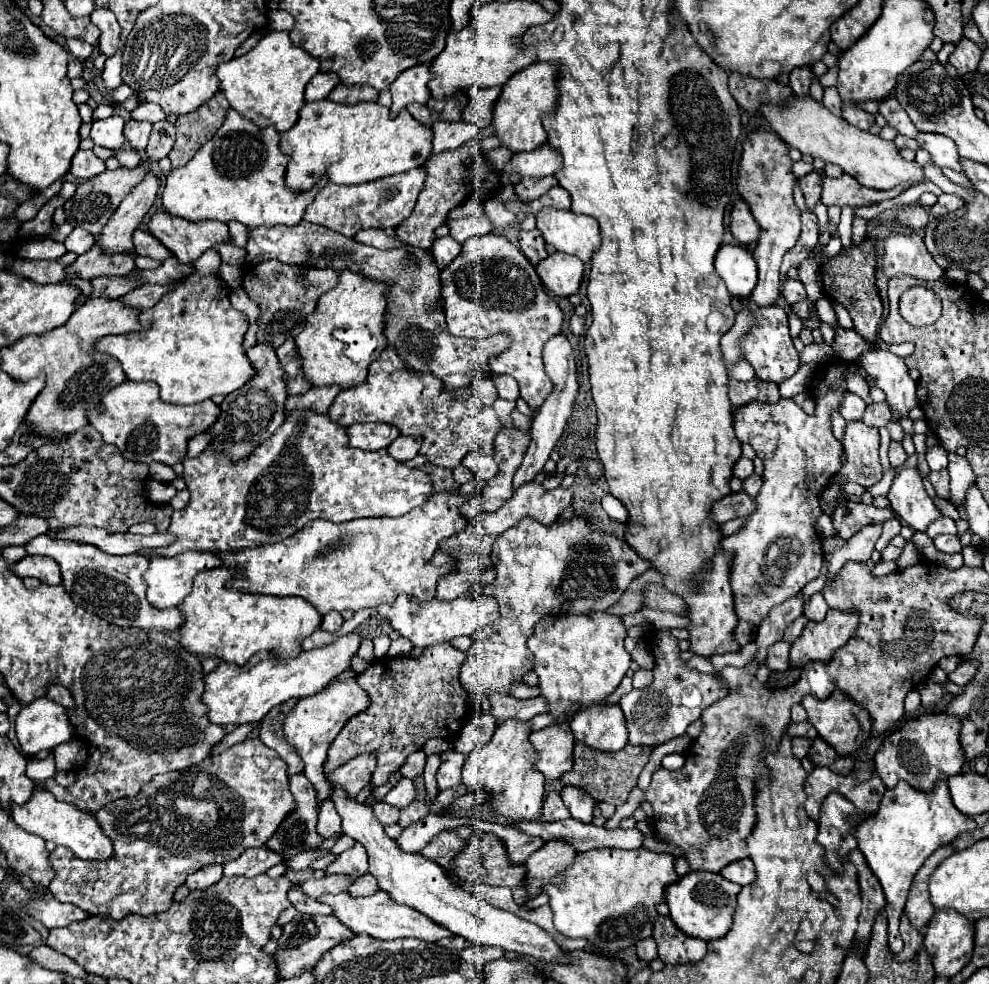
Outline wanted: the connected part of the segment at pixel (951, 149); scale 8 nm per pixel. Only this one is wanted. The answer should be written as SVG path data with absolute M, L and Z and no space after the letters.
M919 132L917 134L917 144L927 150L931 154L931 160L933 164L945 168L953 168L953 170L959 170L961 172L961 164L959 164L959 154L955 150L955 144L953 140L945 138L943 134L933 134L933 132Z

